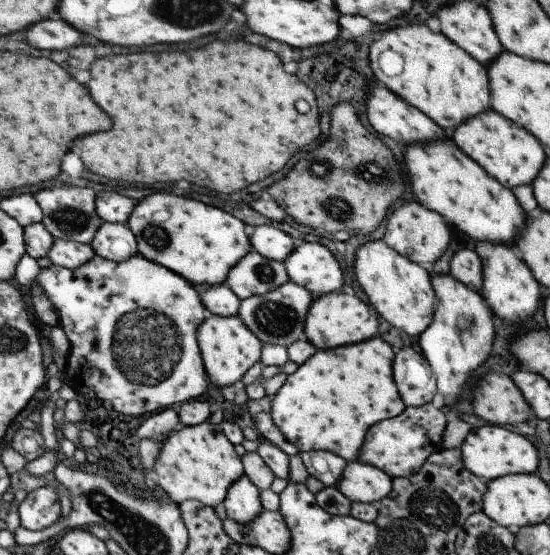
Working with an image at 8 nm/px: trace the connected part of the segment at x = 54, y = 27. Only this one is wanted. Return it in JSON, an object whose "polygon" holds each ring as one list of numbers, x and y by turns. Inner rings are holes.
{"polygon":[[51,18,43,20,43,24,33,24,33,28,29,28,29,32,25,32,23,36,29,46,45,50,74,47,82,43,80,38,84,37,64,20,51,20]]}

